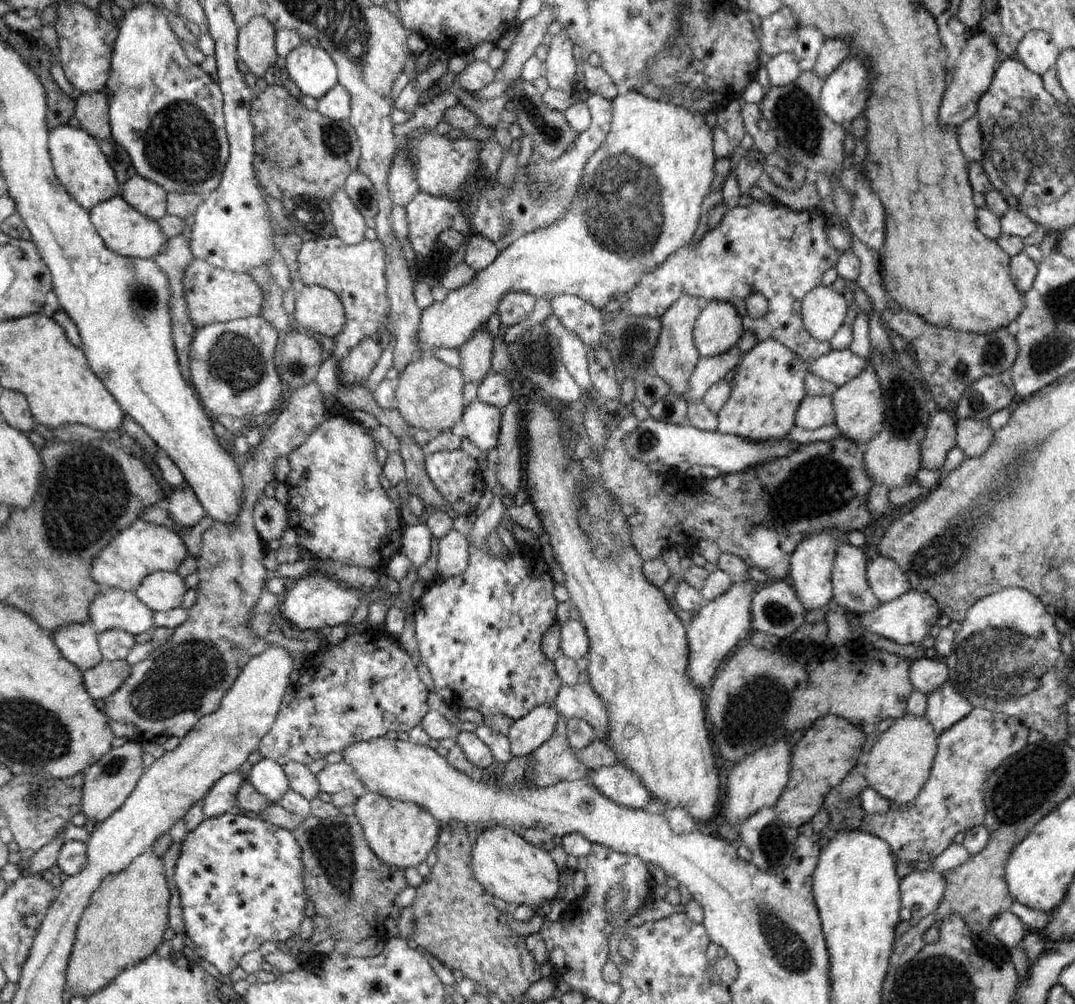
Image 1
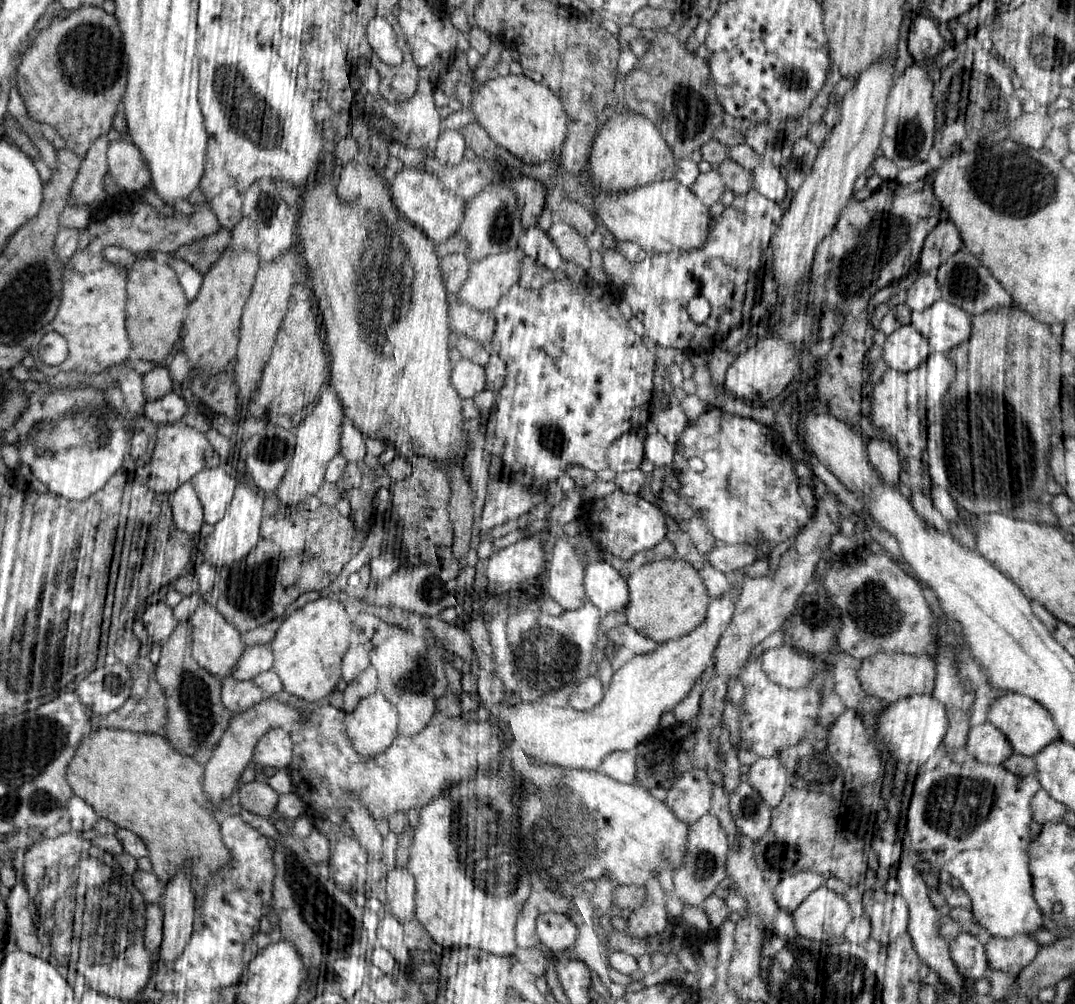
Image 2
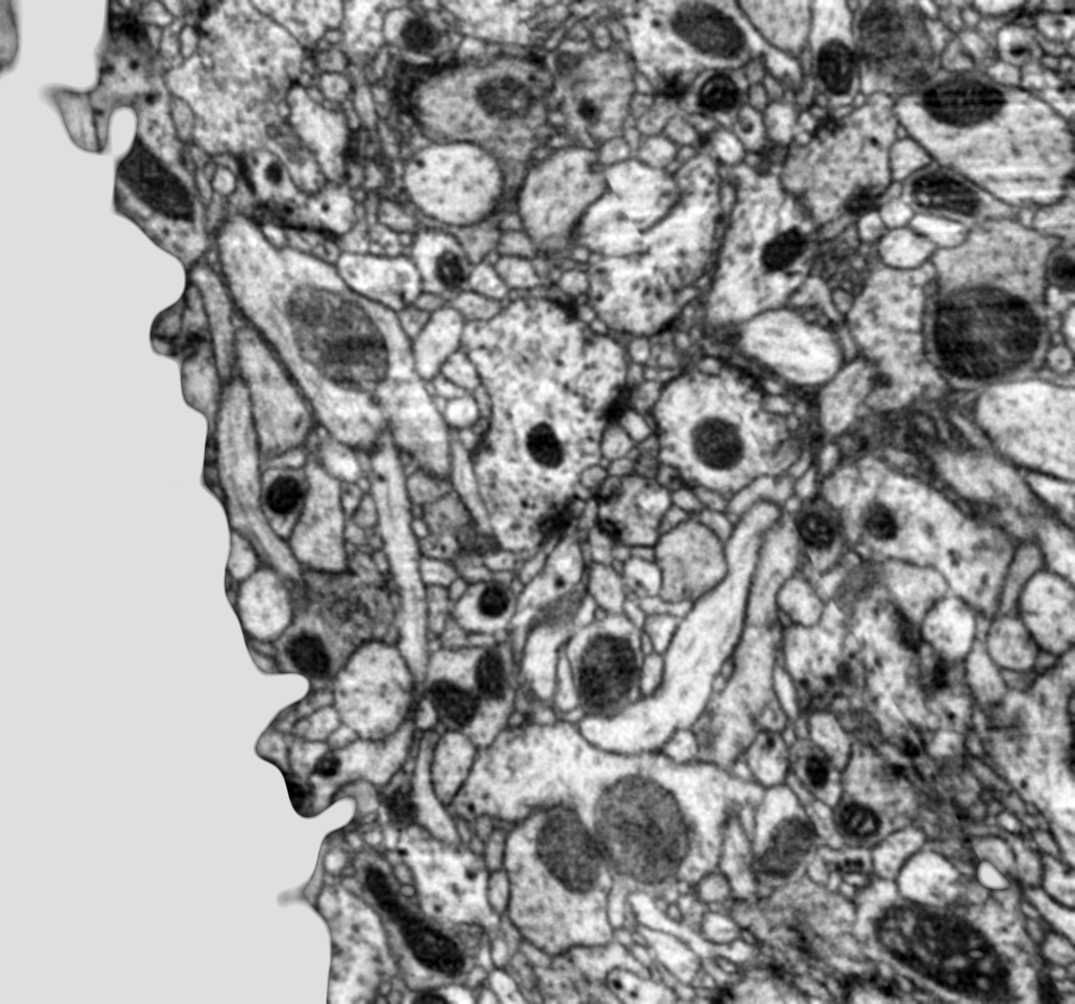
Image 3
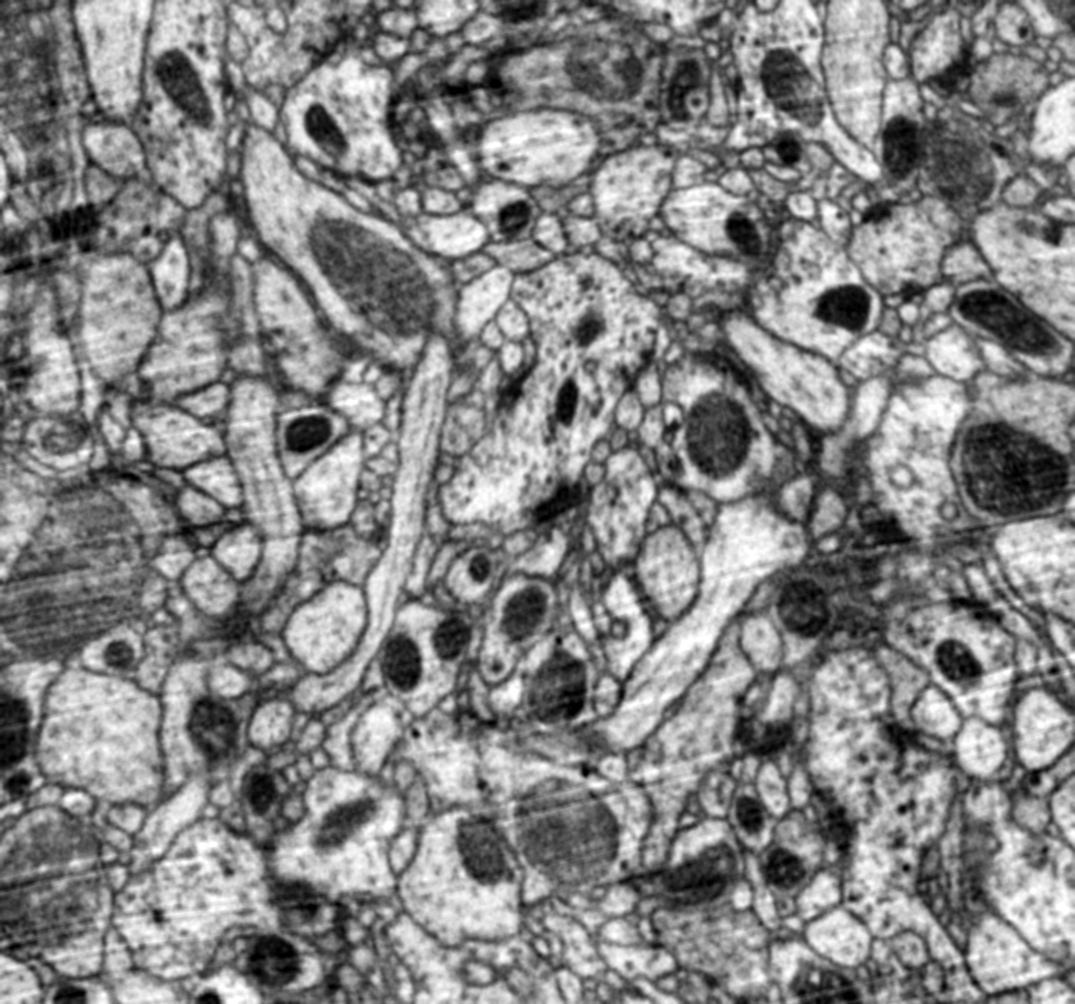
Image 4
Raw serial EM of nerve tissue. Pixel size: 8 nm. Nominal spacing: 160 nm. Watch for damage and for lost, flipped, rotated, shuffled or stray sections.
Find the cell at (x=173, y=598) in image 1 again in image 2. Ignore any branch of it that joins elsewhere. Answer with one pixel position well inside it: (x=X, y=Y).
(x=904, y=349)

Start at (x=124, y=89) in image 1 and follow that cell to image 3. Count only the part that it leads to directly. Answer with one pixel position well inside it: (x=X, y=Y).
(x=1029, y=743)

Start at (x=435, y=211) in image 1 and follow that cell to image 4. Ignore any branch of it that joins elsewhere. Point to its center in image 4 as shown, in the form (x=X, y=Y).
(x=713, y=796)

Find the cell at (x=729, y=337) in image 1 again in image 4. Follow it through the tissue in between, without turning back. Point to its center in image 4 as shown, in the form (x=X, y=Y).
(x=378, y=730)

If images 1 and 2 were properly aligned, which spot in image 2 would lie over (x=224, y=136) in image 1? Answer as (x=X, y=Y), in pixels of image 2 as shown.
(x=912, y=821)

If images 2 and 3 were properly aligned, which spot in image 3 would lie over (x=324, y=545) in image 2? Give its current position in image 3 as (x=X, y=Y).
(x=366, y=589)

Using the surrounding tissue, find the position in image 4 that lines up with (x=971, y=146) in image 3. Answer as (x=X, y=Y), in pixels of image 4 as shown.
(x=1024, y=269)

